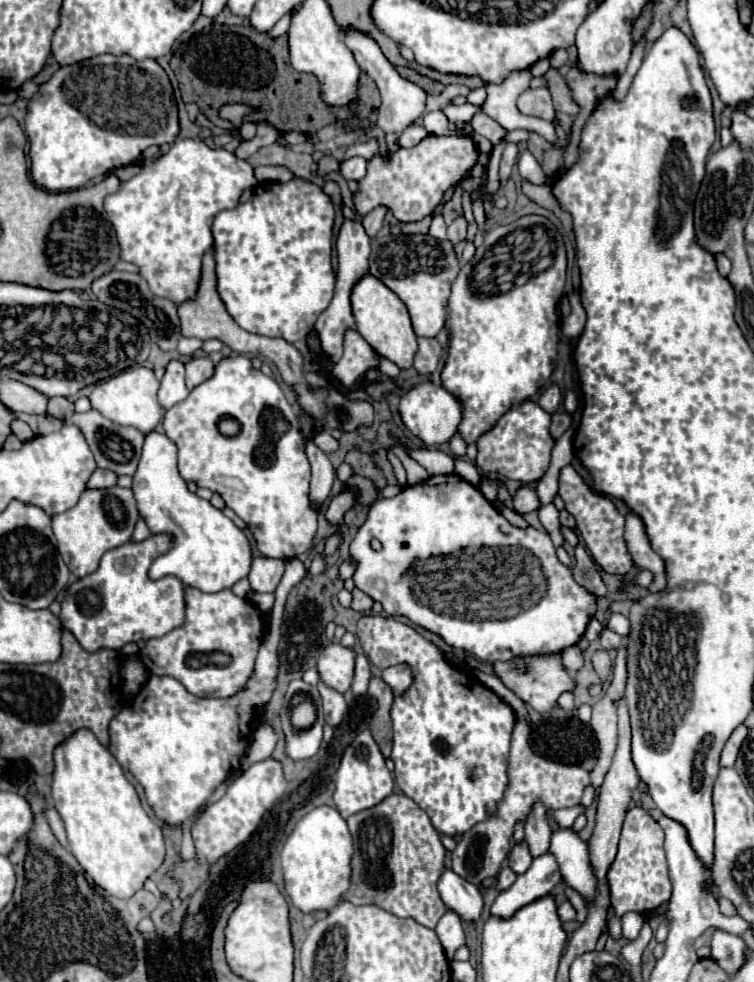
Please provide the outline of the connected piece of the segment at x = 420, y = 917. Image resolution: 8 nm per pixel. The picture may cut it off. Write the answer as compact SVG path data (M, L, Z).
M392 794L378 806L350 816L346 822L354 840L354 854L350 862L350 888L344 900L374 904L398 918L414 918L426 928L436 928L440 916L446 912L436 888L436 880L446 868L446 848L428 814L408 796Z

